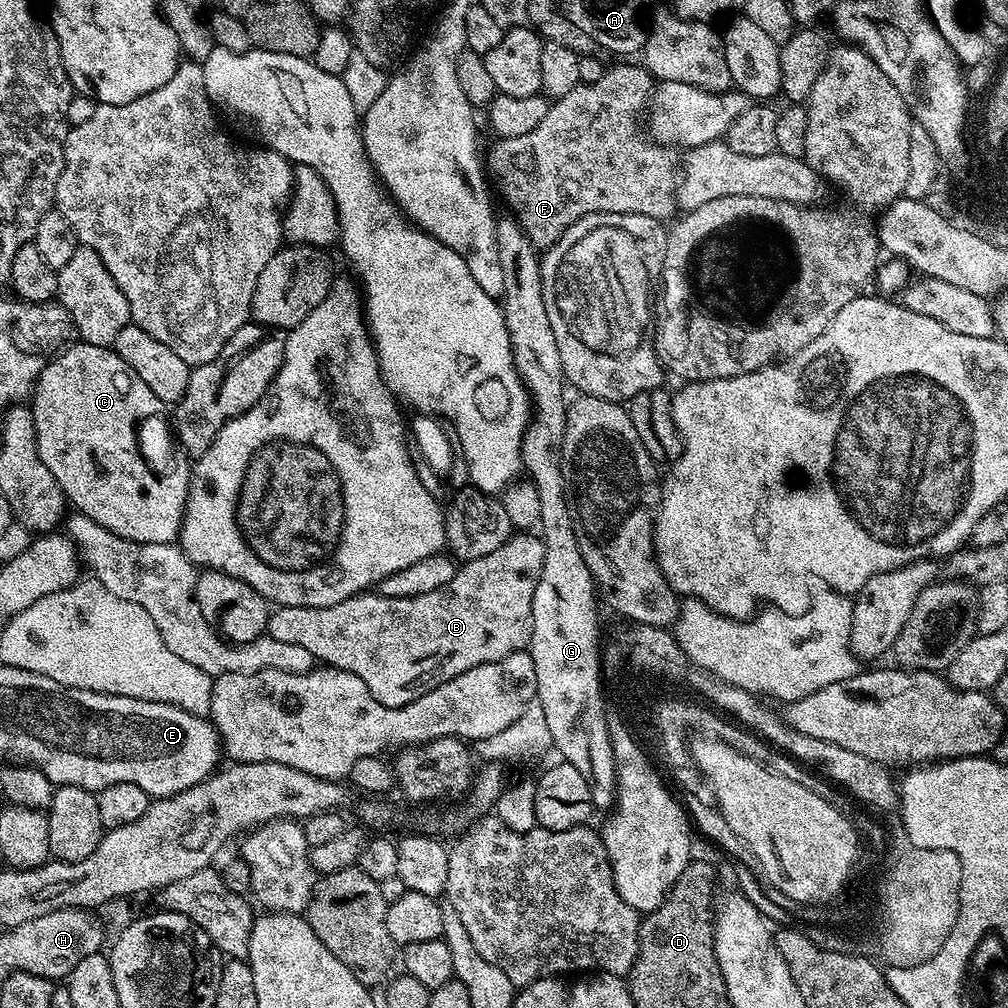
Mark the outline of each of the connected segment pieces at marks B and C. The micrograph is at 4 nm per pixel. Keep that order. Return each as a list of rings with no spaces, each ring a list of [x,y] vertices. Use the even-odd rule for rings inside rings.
[[[513,534],[493,553],[461,563],[454,578],[450,578],[446,586],[430,590],[430,594],[410,598],[357,594],[325,608],[276,606],[268,614],[267,635],[278,638],[278,642],[303,646],[310,650],[313,661],[321,665],[341,668],[362,678],[362,682],[366,682],[366,690],[370,690],[382,706],[401,708],[474,666],[498,662],[498,658],[506,658],[506,654],[527,649],[532,637],[534,590],[542,574],[543,561],[544,541],[539,535]]]
[[[83,342],[73,343],[71,346],[65,347],[55,358],[49,359],[44,365],[42,374],[36,379],[35,389],[30,397],[30,407],[32,409],[32,417],[34,418],[34,426],[36,427],[36,441],[38,442],[38,454],[42,458],[42,462],[46,462],[46,470],[50,470],[50,474],[54,474],[54,478],[58,482],[58,486],[64,491],[65,501],[69,505],[72,504],[77,513],[82,516],[88,516],[94,522],[98,522],[98,526],[102,526],[106,530],[110,530],[114,534],[118,534],[127,540],[134,542],[154,542],[155,544],[173,543],[180,535],[180,524],[184,520],[184,507],[188,498],[182,498],[182,492],[178,490],[168,490],[168,486],[158,482],[158,468],[150,462],[150,458],[144,454],[142,450],[142,442],[140,435],[142,429],[146,427],[146,422],[150,420],[152,414],[156,412],[166,412],[166,405],[153,394],[150,386],[146,386],[146,382],[142,382],[142,378],[138,378],[130,370],[130,366],[126,366],[126,362],[122,362],[122,358],[118,358],[118,354],[112,351],[111,347],[103,348],[102,346],[94,346]]]

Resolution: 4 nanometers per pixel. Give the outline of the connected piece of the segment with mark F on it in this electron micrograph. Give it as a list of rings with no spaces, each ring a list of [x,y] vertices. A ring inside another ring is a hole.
[[[620,63],[624,64],[605,67],[596,82],[578,83],[568,94],[557,99],[549,107],[546,118],[542,118],[542,122],[538,122],[530,134],[497,139],[492,153],[489,156],[487,153],[487,171],[496,175],[496,184],[512,211],[509,213],[523,226],[524,233],[538,250],[558,242],[564,231],[586,214],[646,214],[661,222],[671,221],[677,215],[678,160],[672,157],[671,147],[649,138],[640,129],[640,115],[643,112],[645,115],[649,107],[654,77],[639,63]]]

